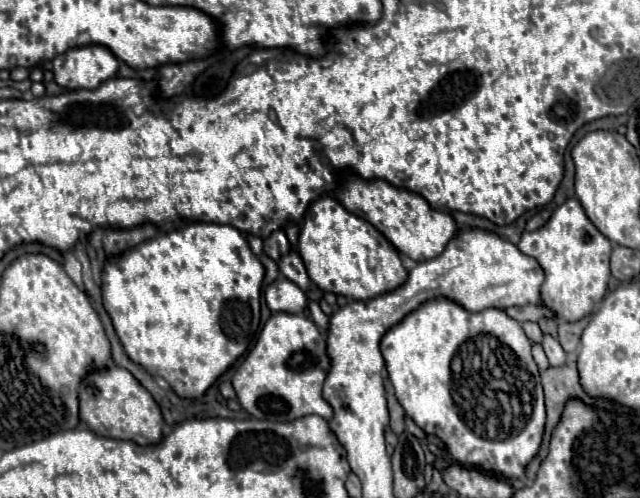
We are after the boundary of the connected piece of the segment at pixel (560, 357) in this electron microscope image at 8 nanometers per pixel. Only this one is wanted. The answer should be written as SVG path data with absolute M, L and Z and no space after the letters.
M544 335L542 347L544 347L546 357L548 357L548 361L550 361L550 365L552 365L552 367L564 367L564 365L566 365L566 353L562 351L560 343L558 343L554 337Z

